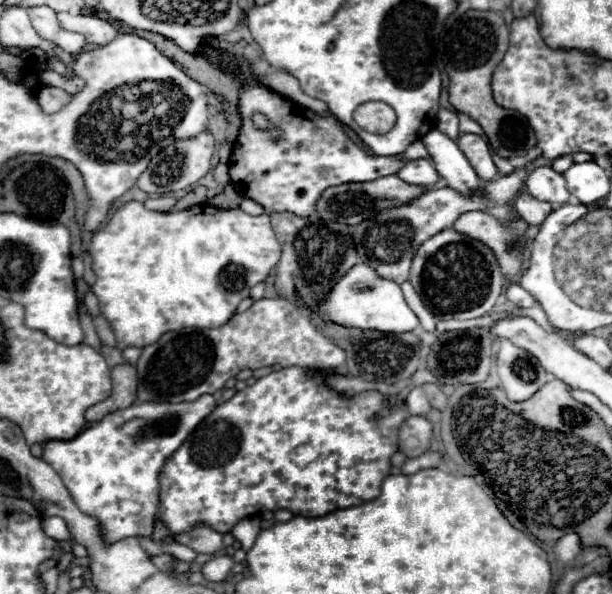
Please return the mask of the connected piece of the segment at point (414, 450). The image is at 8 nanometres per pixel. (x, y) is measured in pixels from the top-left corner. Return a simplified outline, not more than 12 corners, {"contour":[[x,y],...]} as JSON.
{"contour":[[411,415],[399,427],[399,451],[417,457],[429,449],[433,427]]}

